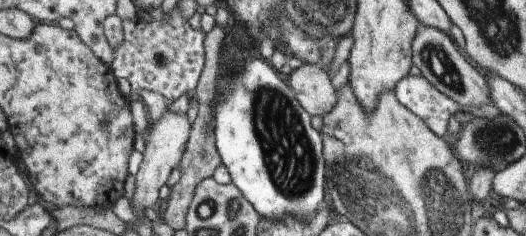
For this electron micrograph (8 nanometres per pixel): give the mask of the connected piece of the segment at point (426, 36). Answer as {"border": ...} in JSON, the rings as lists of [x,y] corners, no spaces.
{"border":[[[421,24],[414,35],[412,52],[412,64],[420,69],[422,77],[456,104],[468,108],[482,108],[486,104],[494,104],[490,96],[487,76],[483,76],[483,72],[465,55],[464,51],[459,49],[451,35],[445,35],[436,28]]]}

